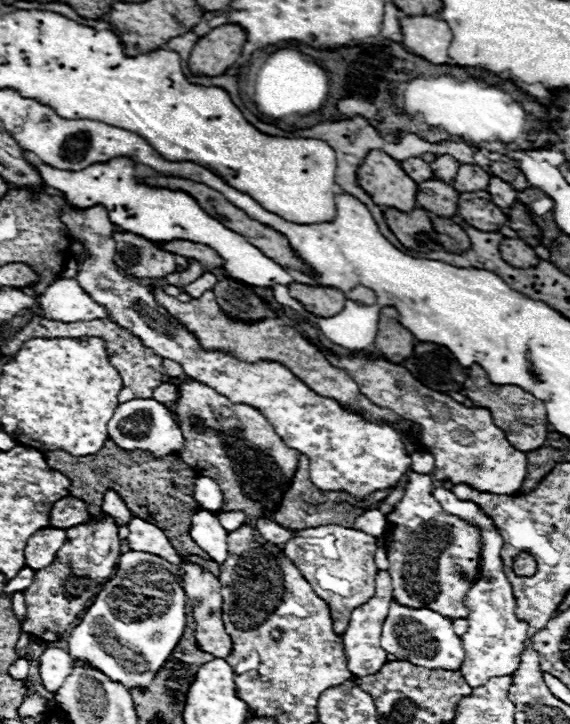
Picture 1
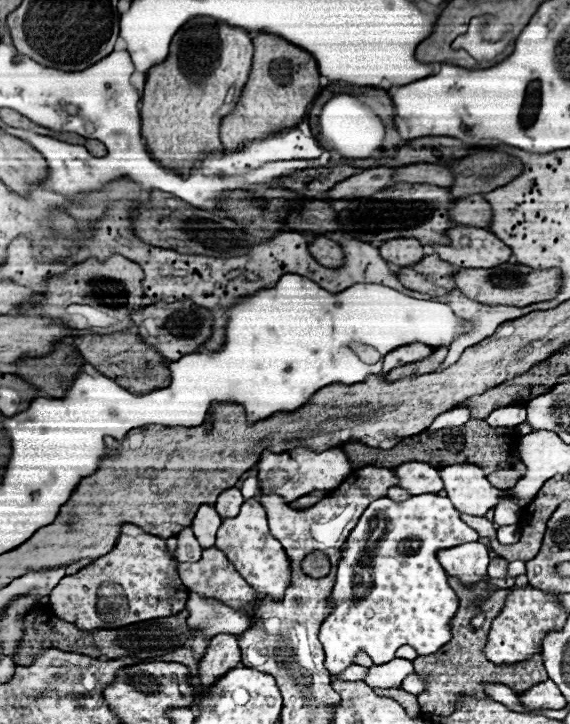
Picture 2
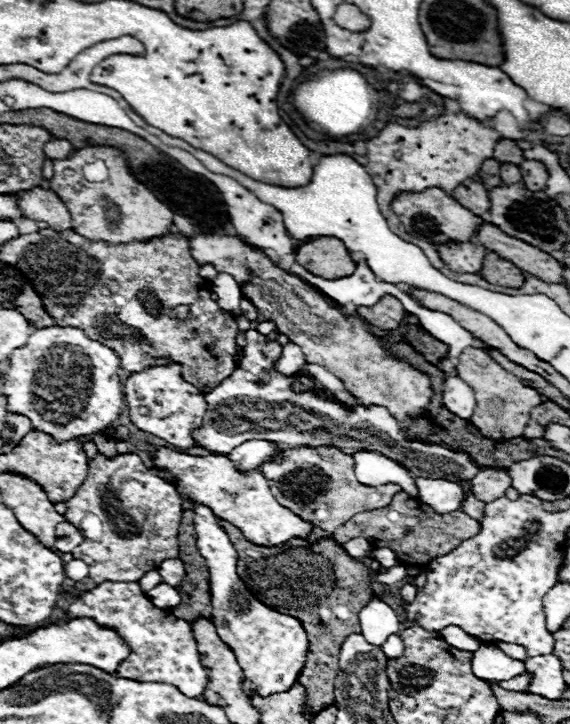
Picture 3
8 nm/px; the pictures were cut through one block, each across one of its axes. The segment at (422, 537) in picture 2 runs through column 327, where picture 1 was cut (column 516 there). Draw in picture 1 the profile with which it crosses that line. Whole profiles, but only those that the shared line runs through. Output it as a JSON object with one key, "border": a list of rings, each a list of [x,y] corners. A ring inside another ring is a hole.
{"border":[[[434,488],[434,498],[442,504],[442,508],[448,514],[460,516],[460,518],[480,526],[480,530],[482,530],[482,542],[484,542],[484,550],[482,550],[482,578],[474,582],[474,586],[470,588],[470,592],[466,596],[466,606],[470,608],[470,616],[466,620],[470,622],[470,628],[462,636],[464,650],[466,650],[462,676],[468,682],[468,686],[476,688],[476,686],[484,686],[484,682],[488,682],[488,678],[506,676],[506,674],[512,674],[518,668],[518,658],[520,658],[520,652],[522,652],[524,642],[526,642],[528,624],[520,622],[516,618],[516,614],[514,614],[516,600],[514,600],[512,586],[508,584],[508,580],[504,576],[504,570],[502,570],[502,562],[500,562],[502,538],[496,532],[496,528],[492,526],[492,520],[476,504],[460,502],[454,496],[452,490]]]}

